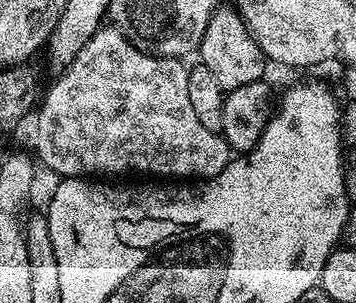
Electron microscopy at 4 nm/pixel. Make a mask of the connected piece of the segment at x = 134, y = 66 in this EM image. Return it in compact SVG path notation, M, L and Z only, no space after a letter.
M102 27L97 30L96 35L75 55L70 65L65 66L61 77L49 90L44 90L43 100L40 102L37 113L37 153L41 161L53 173L61 173L62 178L83 177L90 175L101 175L97 173L150 173L153 179L208 179L219 175L229 166L231 150L229 144L220 133L211 133L191 107L191 95L187 95L187 79L189 69L184 60L175 57L154 57L152 53L144 53L142 49L136 49L123 34L112 27Z

